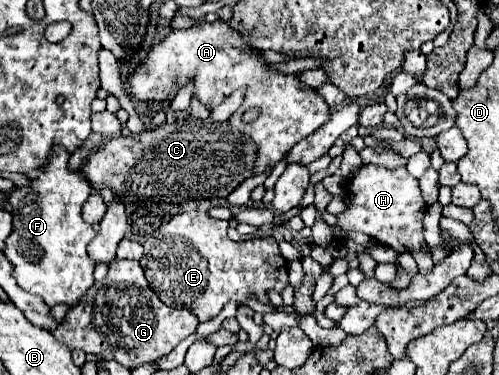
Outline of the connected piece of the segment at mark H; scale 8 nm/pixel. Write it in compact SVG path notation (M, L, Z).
M361 166L361 170L349 180L347 184L347 208L337 216L335 234L345 240L353 234L361 232L369 238L381 242L383 246L393 248L397 254L403 252L417 252L417 250L431 250L425 242L423 218L427 204L421 196L419 180L407 172L407 166L399 166L395 170L387 170L383 166Z

